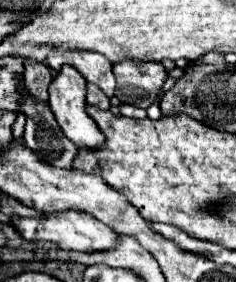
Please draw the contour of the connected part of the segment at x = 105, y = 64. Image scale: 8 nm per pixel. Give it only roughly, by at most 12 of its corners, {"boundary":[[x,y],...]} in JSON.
{"boundary":[[52,50],[46,64],[60,72],[76,68],[108,98],[116,80],[112,64],[98,52]]}

